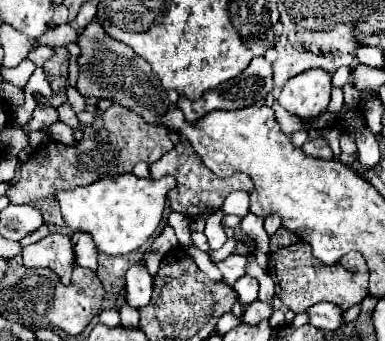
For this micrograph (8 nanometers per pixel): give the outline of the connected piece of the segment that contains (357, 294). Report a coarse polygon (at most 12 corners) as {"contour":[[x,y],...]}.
{"contour":[[298,241],[270,255],[276,297],[294,313],[368,297],[356,251],[334,267]]}

